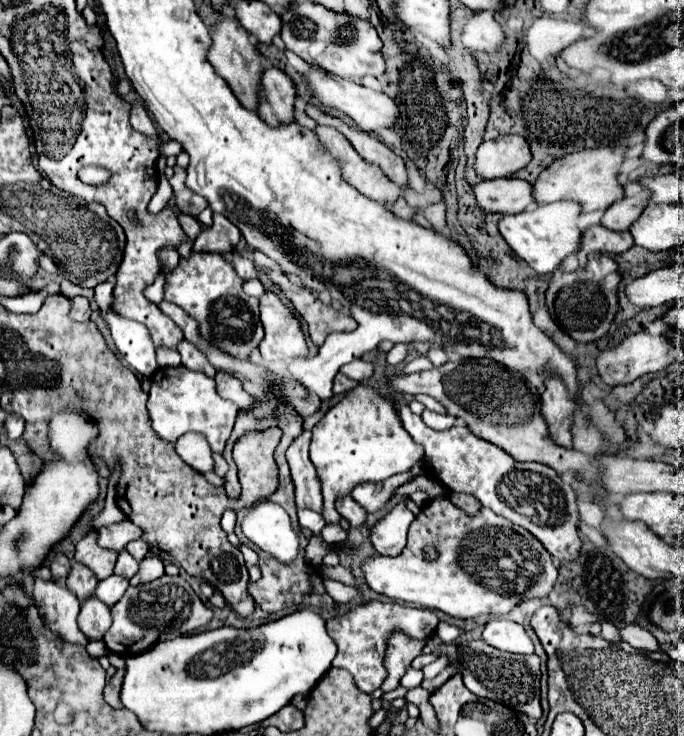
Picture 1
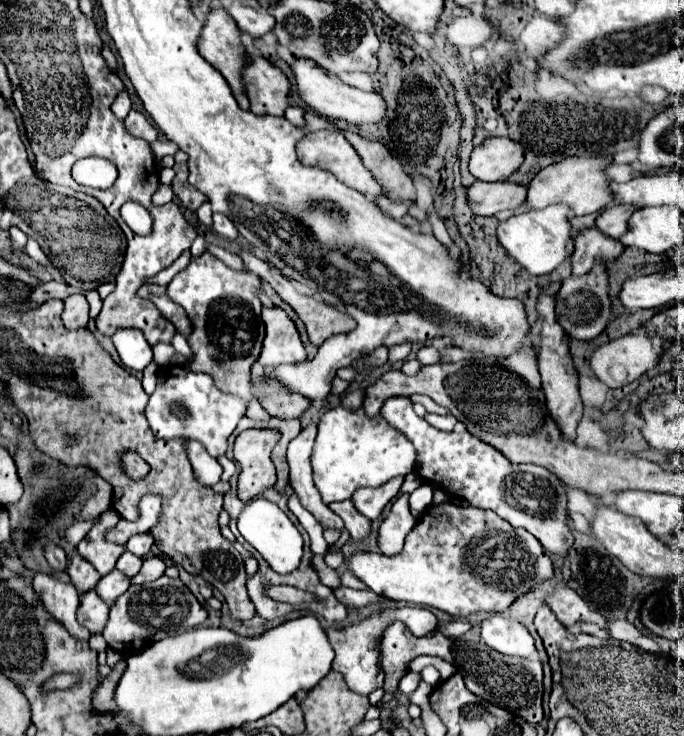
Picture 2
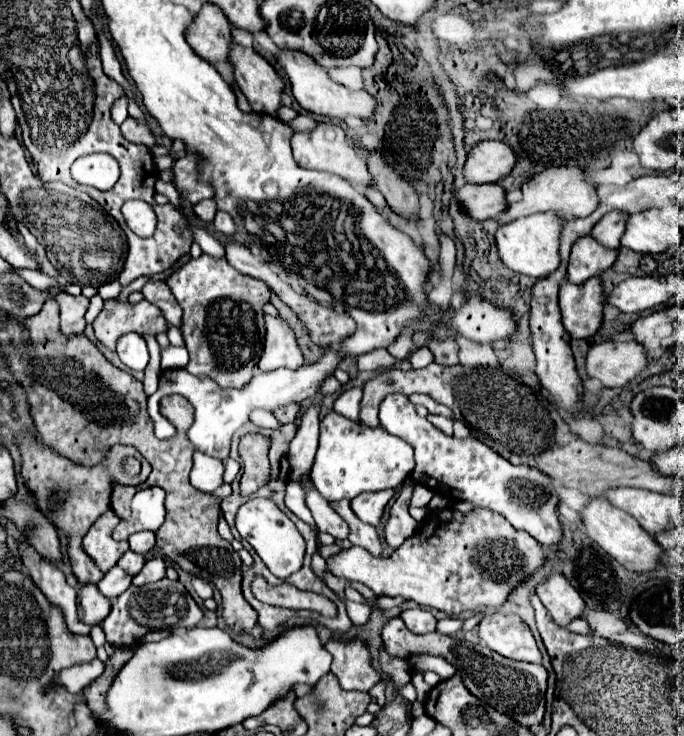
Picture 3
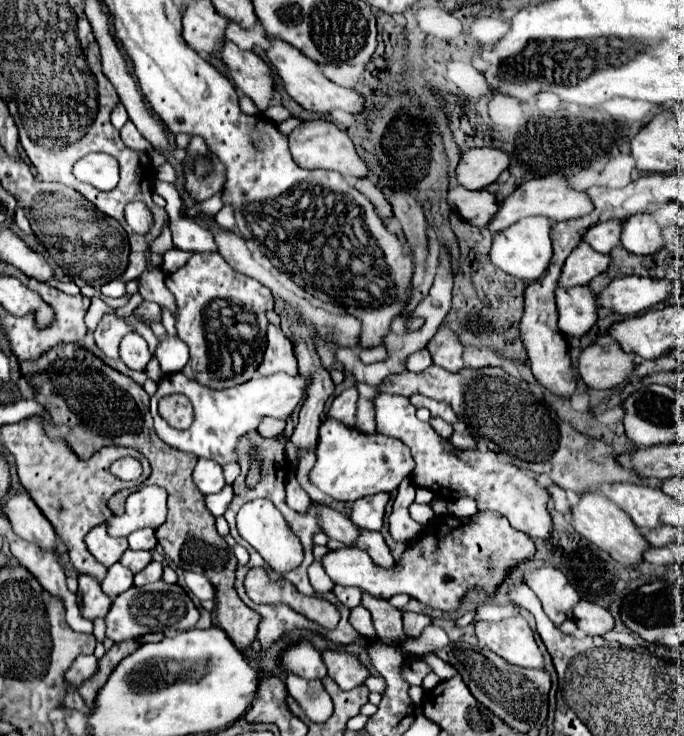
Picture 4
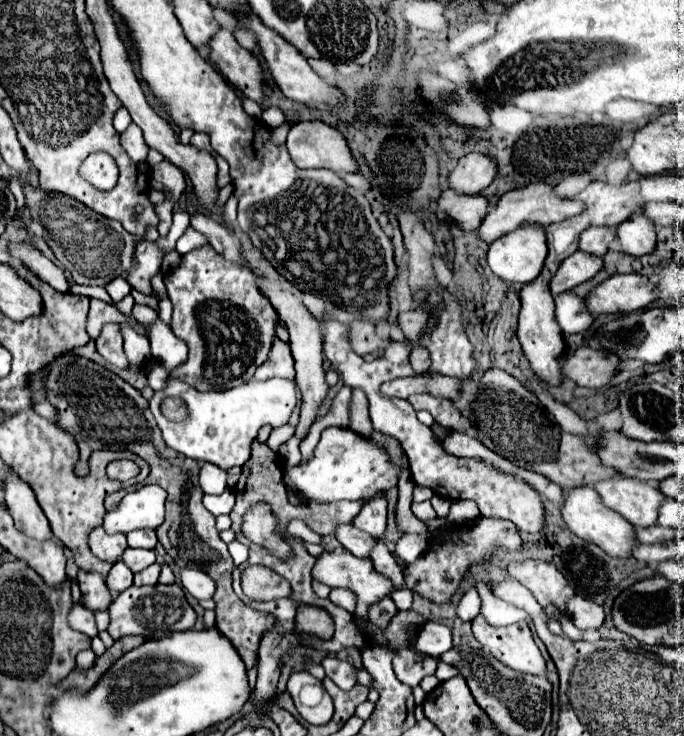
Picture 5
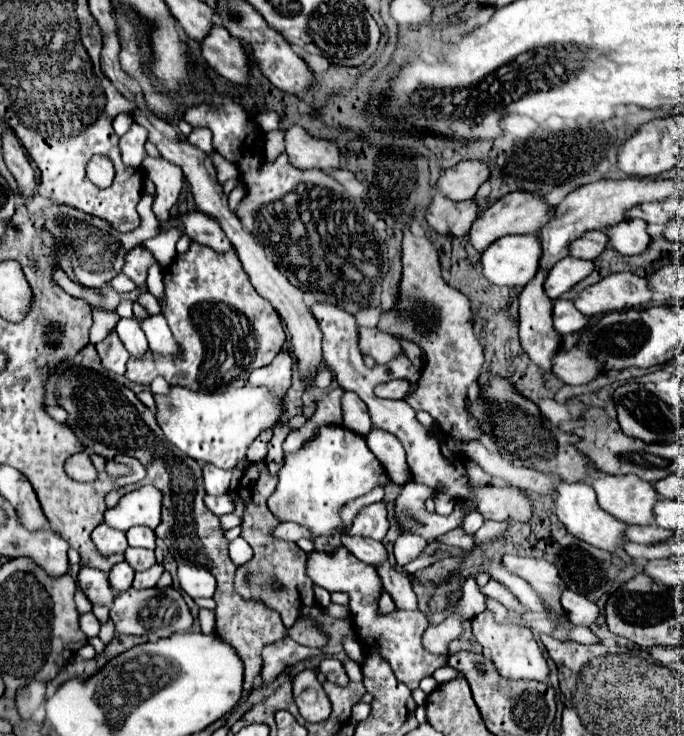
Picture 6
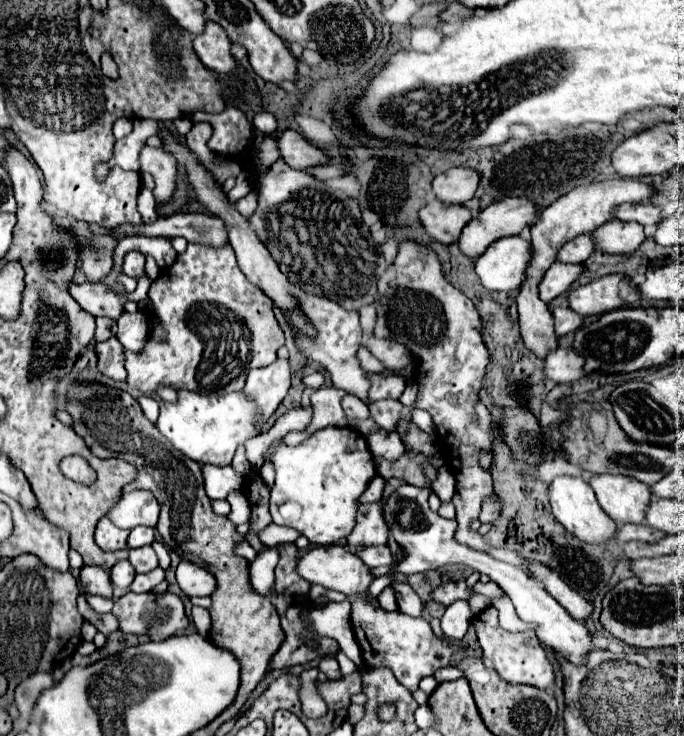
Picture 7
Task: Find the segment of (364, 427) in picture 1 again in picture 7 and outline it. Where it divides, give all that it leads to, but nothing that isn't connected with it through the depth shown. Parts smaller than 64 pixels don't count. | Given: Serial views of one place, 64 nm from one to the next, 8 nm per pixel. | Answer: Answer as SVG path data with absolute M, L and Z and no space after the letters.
M328 426L314 432L296 446L270 446L264 462L272 460L276 486L270 494L272 522L294 528L304 534L310 544L338 544L356 524L356 500L376 476L372 454L360 432L352 428Z

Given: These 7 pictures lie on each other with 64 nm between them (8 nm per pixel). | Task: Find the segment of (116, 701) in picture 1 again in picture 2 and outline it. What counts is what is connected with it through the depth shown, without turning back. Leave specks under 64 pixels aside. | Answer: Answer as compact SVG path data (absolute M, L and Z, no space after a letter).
M122 658L122 660L112 668L112 672L110 672L106 678L100 680L98 688L94 690L94 700L92 700L94 712L102 712L102 714L104 714L104 712L114 712L116 704L114 704L112 694L114 694L114 688L116 688L116 684L118 684L124 668L126 668L126 658Z

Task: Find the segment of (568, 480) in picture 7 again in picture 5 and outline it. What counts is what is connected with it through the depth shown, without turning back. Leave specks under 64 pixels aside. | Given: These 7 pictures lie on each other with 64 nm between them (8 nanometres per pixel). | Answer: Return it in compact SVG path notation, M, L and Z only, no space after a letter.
M580 486L580 488L568 490L562 504L560 504L560 514L562 514L562 520L566 522L566 526L570 528L572 534L576 534L582 540L588 540L588 542L596 544L598 548L602 548L604 552L608 552L614 558L628 558L632 546L636 544L634 526L628 524L614 510L606 508L600 502L600 496L592 486Z

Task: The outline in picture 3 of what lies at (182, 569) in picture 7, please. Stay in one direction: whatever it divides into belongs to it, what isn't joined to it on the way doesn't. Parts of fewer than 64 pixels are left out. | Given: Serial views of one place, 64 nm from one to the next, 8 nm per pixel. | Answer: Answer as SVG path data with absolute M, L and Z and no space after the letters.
M194 576L194 578L192 578L192 586L194 586L196 594L198 594L202 600L206 600L206 598L212 598L212 586L210 586L208 582L204 582L202 578Z

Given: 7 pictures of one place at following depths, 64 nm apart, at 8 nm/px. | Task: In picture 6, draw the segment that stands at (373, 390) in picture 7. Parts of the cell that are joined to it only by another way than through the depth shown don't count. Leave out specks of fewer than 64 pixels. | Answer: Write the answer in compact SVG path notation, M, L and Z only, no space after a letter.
M390 380L390 382L378 384L374 388L374 394L380 398L404 398L408 388L410 388L408 380Z

